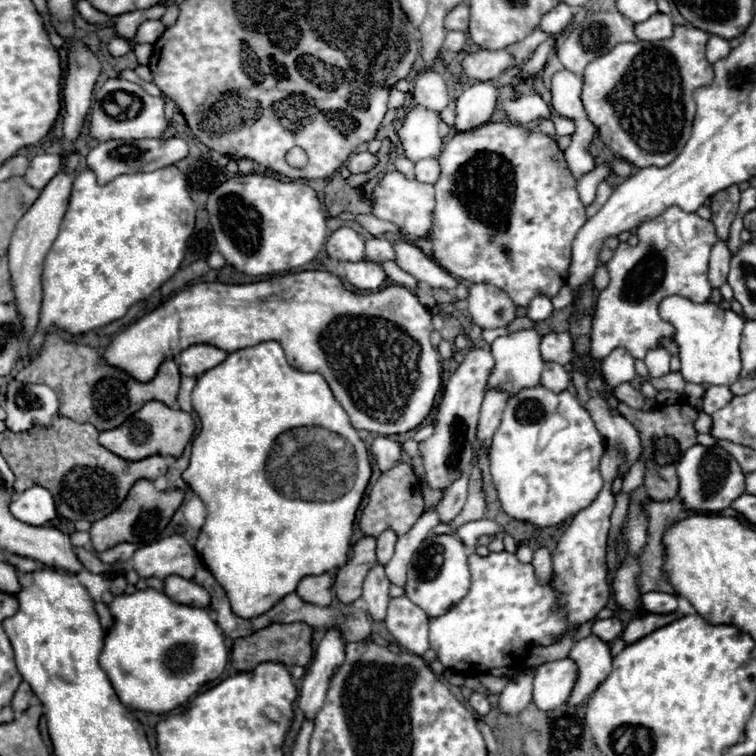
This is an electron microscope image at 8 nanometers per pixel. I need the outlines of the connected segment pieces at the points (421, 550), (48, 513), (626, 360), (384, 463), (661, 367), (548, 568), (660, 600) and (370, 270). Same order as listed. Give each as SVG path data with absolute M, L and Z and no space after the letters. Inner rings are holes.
M429 536L423 540L423 544L413 554L409 568L407 568L407 584L405 584L405 596L413 600L419 608L423 608L429 616L441 616L449 608L457 606L469 592L471 576L467 566L469 550L465 544L455 536Z
M33 484L21 494L15 494L9 504L11 514L31 526L43 526L57 516L53 496L39 484Z
M615 348L607 358L603 358L601 372L603 372L607 384L611 388L615 388L623 382L631 382L637 376L633 362L635 362L635 358L625 348Z
M377 436L371 444L371 452L375 456L375 462L381 472L391 470L403 460L403 448L399 442L395 442L389 436Z
M663 348L649 350L645 356L645 364L649 368L649 374L655 378L669 374L669 360L671 360L671 354L667 350L663 350Z
M537 548L533 554L533 562L537 576L547 582L553 576L553 562L551 562L551 552L547 548Z
M647 592L641 602L649 614L671 614L677 610L677 596L665 592Z
M369 260L343 262L343 268L347 282L359 290L379 290L387 278L381 264Z

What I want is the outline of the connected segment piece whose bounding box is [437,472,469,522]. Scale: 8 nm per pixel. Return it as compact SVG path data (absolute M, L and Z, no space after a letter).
M463 472L445 492L443 500L437 504L441 522L449 522L453 520L453 516L457 516L467 500L467 484L469 484L469 476L467 472Z

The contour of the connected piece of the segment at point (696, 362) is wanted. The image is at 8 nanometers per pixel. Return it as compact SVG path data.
M665 296L659 304L659 316L673 326L673 342L679 346L681 376L695 384L733 384L739 380L741 358L739 338L745 320L733 310L721 310L715 302L693 302L685 296Z

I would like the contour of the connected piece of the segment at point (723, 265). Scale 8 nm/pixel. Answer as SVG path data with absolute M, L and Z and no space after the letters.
M717 242L711 250L711 260L709 260L709 282L713 288L719 288L725 280L727 280L727 274L729 274L729 260L731 260L731 254L729 254L729 248L725 242Z

